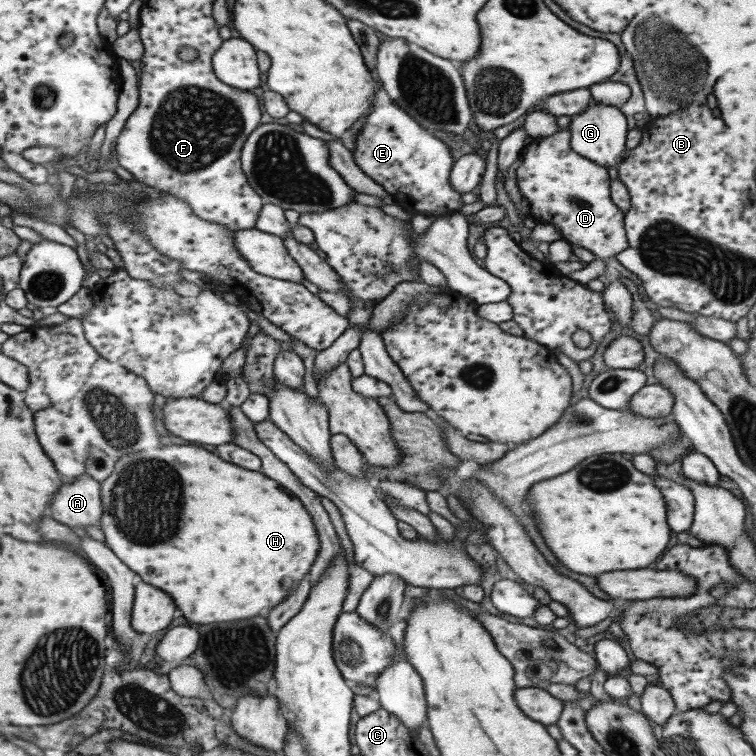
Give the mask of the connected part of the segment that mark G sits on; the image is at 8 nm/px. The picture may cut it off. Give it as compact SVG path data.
M591 101L583 112L571 115L569 125L565 130L569 132L569 146L573 152L587 158L599 166L608 168L621 162L625 150L626 128L625 115L616 106Z

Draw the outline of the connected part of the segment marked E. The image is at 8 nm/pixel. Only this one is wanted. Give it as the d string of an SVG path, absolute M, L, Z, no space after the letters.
M381 86L375 97L377 100L375 100L373 109L355 134L355 149L352 153L354 163L372 182L381 185L386 194L395 200L394 204L407 213L449 216L457 212L462 207L462 194L456 192L449 183L449 172L453 160L447 145L417 124L411 116L403 112L403 109L393 104Z

